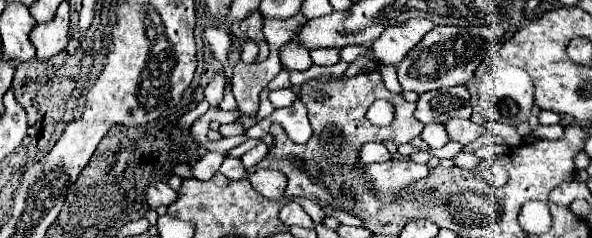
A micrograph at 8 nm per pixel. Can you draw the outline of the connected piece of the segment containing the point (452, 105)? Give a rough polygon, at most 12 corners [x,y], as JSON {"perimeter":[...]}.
{"perimeter":[[468,89],[422,93],[414,115],[424,125],[472,115]]}

